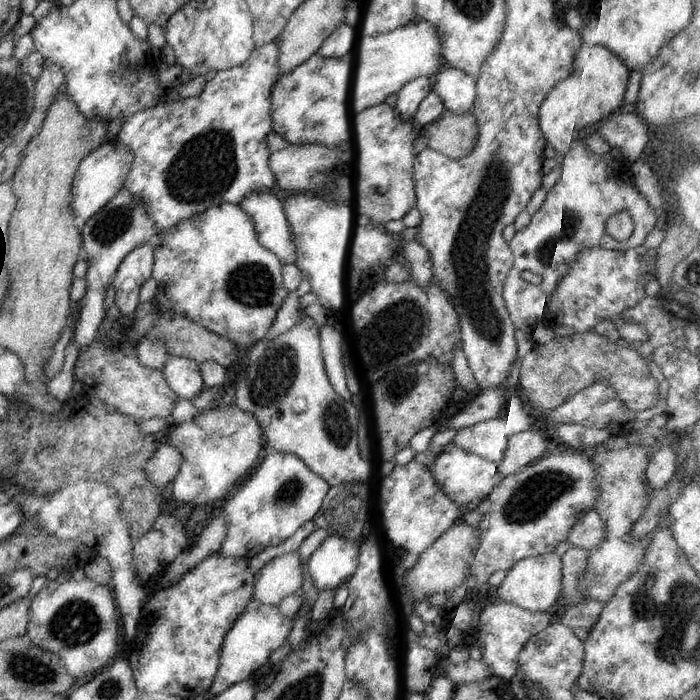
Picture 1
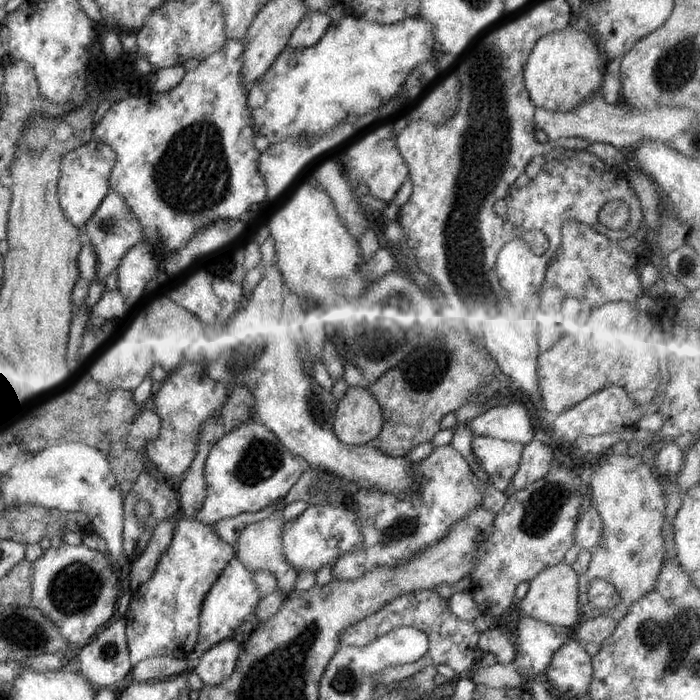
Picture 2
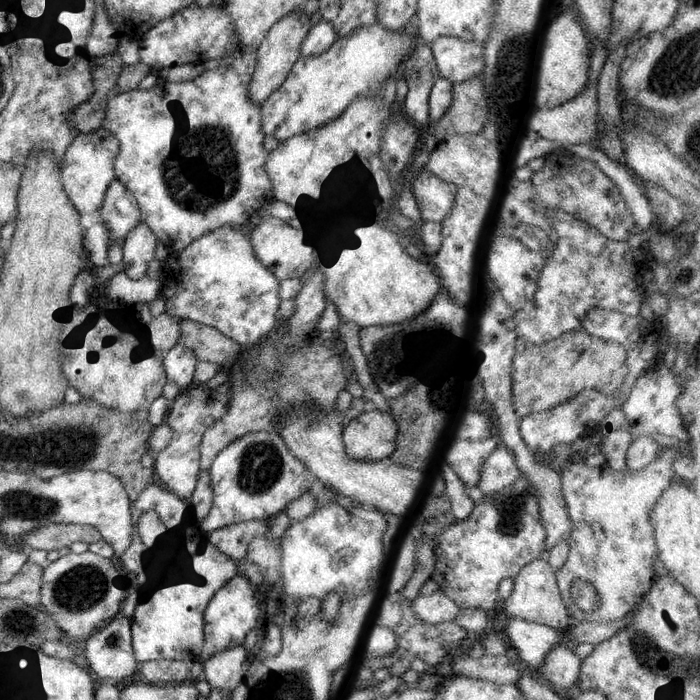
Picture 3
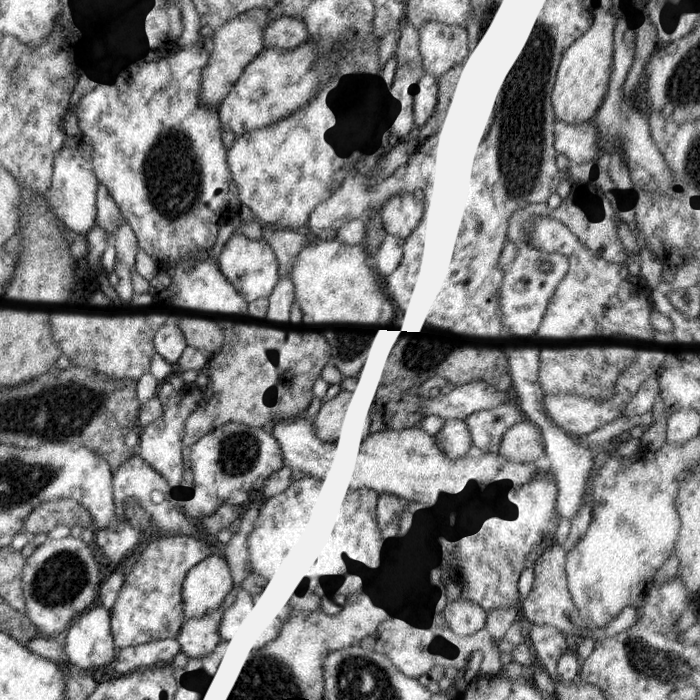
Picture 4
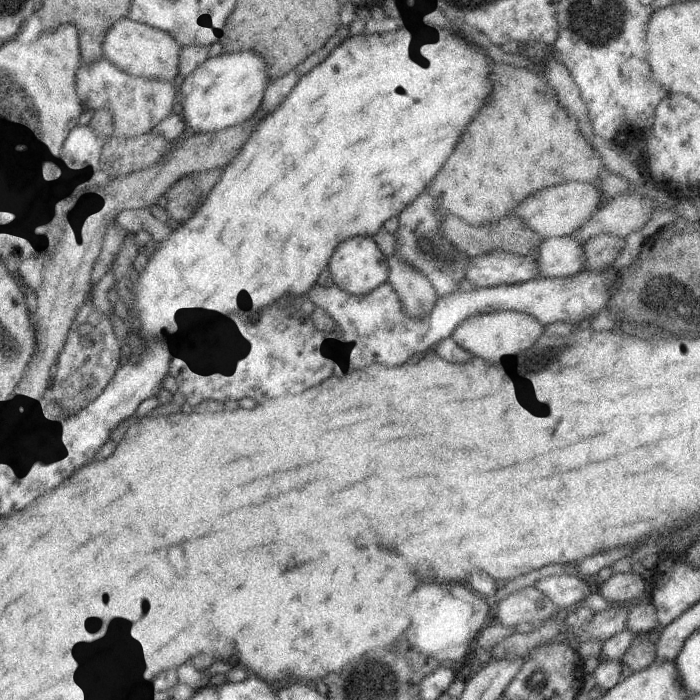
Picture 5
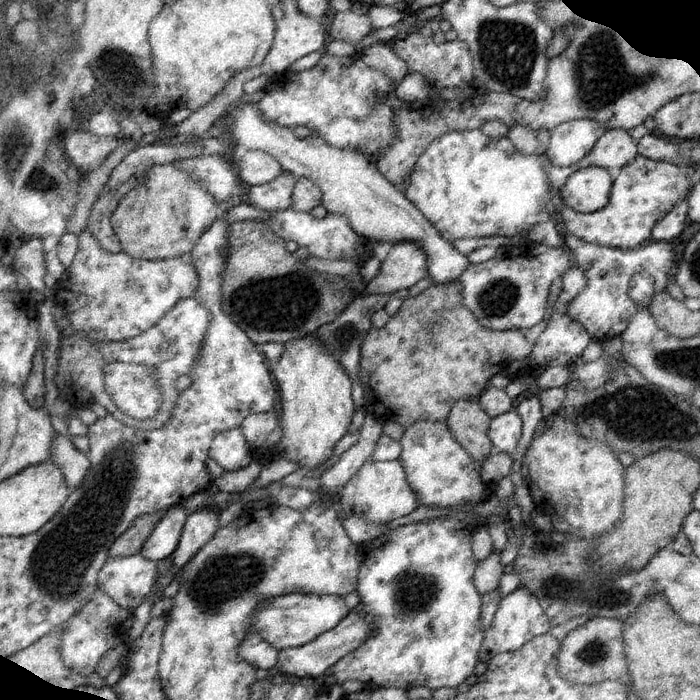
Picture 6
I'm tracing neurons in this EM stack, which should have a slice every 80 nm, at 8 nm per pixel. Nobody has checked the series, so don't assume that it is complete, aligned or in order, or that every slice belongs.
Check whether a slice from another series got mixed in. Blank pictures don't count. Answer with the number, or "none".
5

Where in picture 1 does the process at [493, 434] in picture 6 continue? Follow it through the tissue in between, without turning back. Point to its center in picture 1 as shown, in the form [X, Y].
[183, 375]

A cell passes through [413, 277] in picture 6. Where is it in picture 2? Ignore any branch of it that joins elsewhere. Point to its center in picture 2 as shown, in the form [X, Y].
[358, 418]

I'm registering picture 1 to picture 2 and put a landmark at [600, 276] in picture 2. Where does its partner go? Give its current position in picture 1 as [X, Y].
[603, 284]

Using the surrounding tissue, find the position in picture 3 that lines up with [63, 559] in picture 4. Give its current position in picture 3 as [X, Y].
[82, 572]

